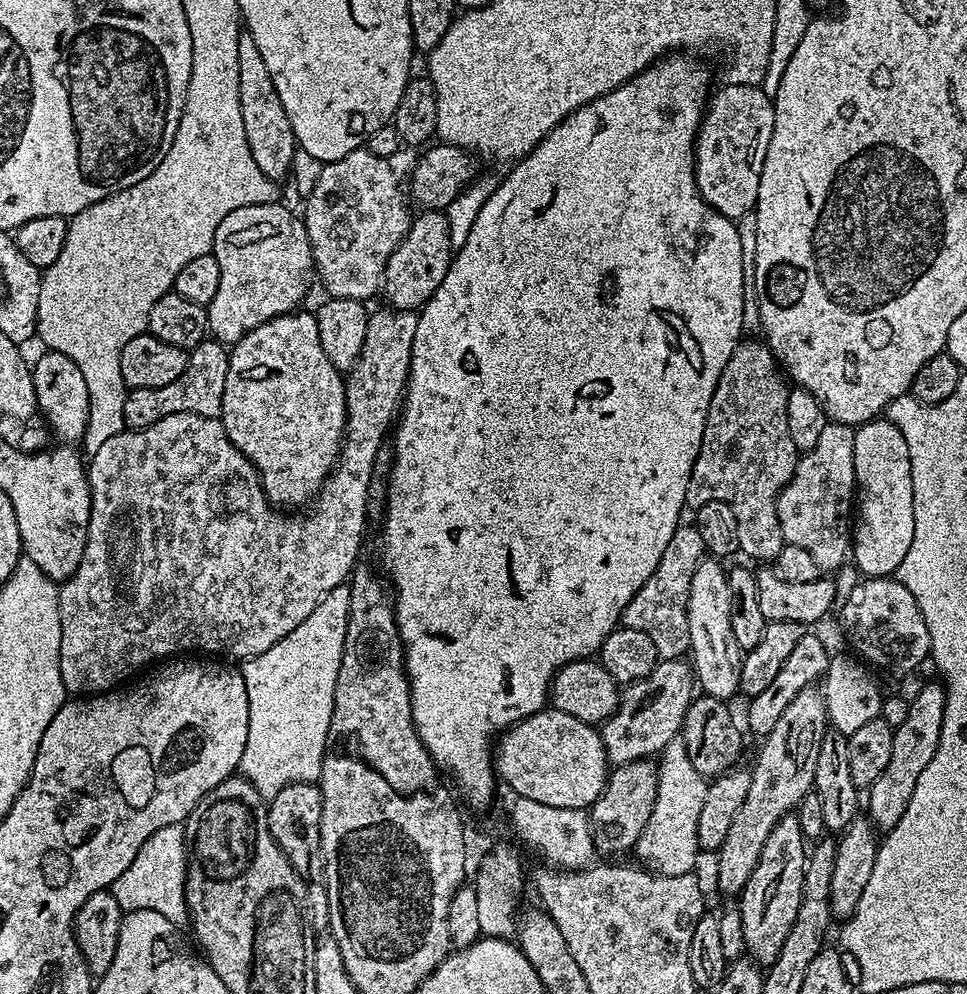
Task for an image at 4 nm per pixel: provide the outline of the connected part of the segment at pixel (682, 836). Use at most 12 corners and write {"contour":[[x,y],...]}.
{"contour":[[672,739],[634,855],[661,875],[695,869],[708,782]]}

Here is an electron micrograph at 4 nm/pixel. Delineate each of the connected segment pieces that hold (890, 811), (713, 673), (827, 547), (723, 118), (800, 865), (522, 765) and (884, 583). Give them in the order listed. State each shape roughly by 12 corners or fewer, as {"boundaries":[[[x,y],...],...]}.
{"boundaries":[[[926,682],[894,730],[867,819],[893,828],[942,734],[944,685]],[[725,565],[690,580],[690,663],[699,691],[740,692]],[[830,422],[777,499],[825,573],[852,550],[853,425]],[[760,86],[715,89],[696,135],[700,197],[753,211],[774,134]],[[770,830],[738,894],[745,949],[772,964],[798,918],[806,837]],[[551,706],[499,737],[519,799],[591,809],[610,773],[600,728]],[[900,580],[859,581],[841,606],[867,663],[901,676],[931,642]]]}

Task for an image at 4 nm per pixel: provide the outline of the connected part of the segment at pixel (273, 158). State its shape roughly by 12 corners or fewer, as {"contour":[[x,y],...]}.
{"contour":[[238,38],[238,106],[258,170],[280,182],[296,135],[254,38]]}

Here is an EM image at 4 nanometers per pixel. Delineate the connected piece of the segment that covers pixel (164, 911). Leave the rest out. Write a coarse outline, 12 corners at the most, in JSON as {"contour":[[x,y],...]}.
{"contour":[[183,824],[154,830],[110,891],[189,923]]}

